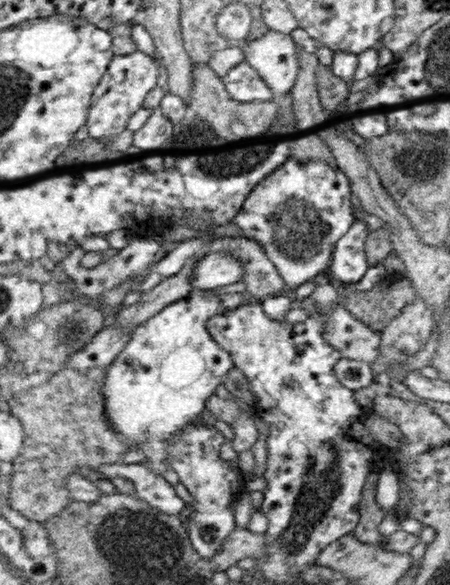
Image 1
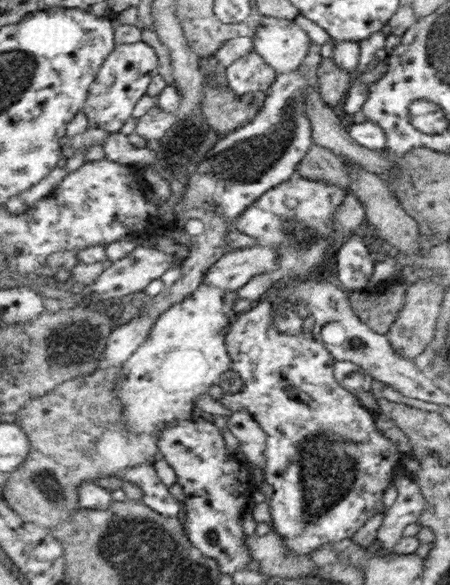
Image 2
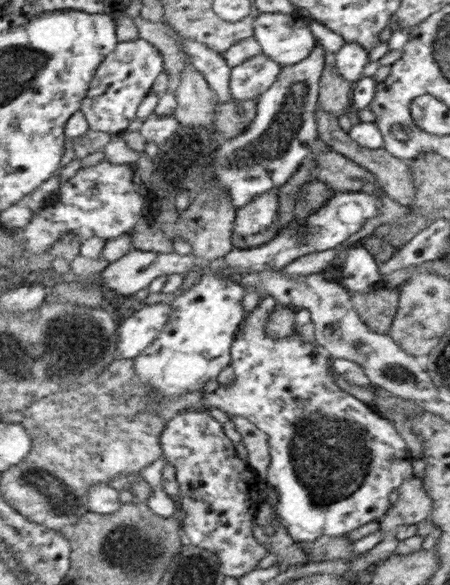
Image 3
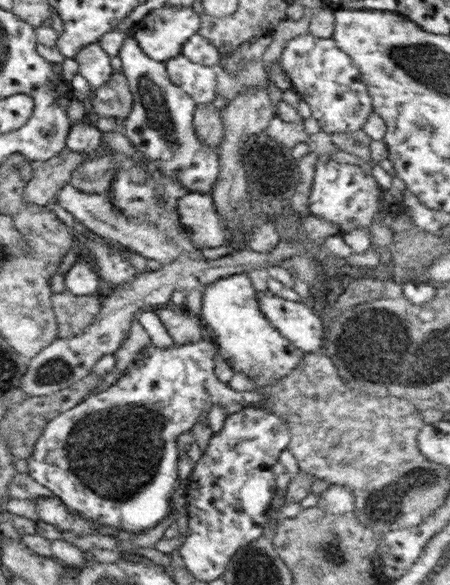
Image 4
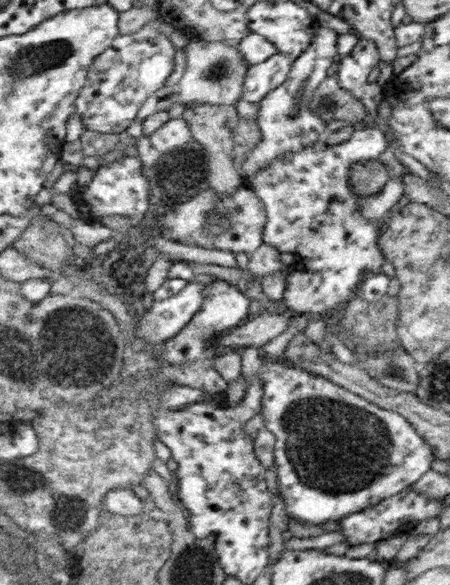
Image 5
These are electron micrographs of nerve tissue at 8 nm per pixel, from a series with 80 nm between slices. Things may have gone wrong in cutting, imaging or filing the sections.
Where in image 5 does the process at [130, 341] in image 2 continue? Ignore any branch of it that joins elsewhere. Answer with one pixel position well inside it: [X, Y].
[166, 319]

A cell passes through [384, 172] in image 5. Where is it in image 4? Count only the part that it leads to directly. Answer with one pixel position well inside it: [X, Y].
[94, 176]

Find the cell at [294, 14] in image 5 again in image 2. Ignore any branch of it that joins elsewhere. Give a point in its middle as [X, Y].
[285, 45]

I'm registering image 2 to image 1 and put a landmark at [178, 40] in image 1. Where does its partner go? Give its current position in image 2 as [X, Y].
[177, 32]

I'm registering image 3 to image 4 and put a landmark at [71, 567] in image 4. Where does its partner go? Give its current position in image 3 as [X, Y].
[378, 567]

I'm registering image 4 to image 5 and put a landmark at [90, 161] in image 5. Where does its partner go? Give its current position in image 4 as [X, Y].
[359, 161]

